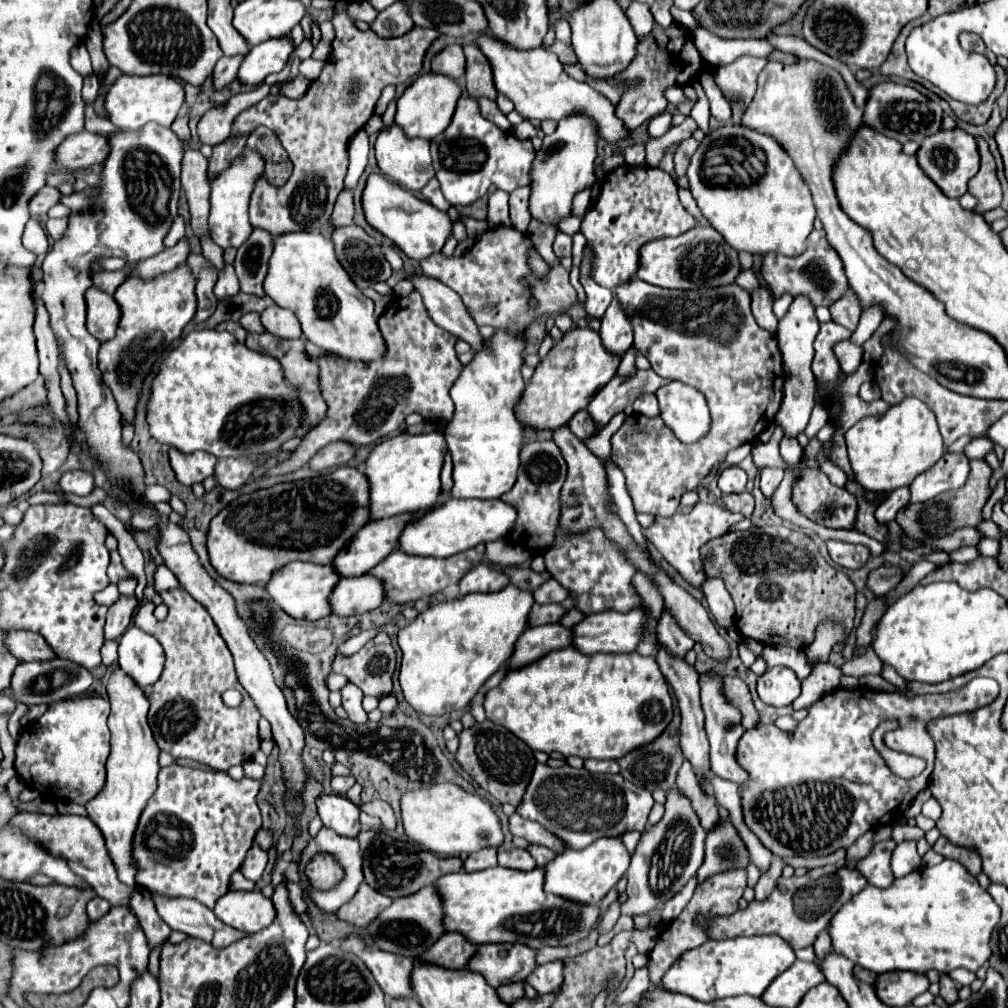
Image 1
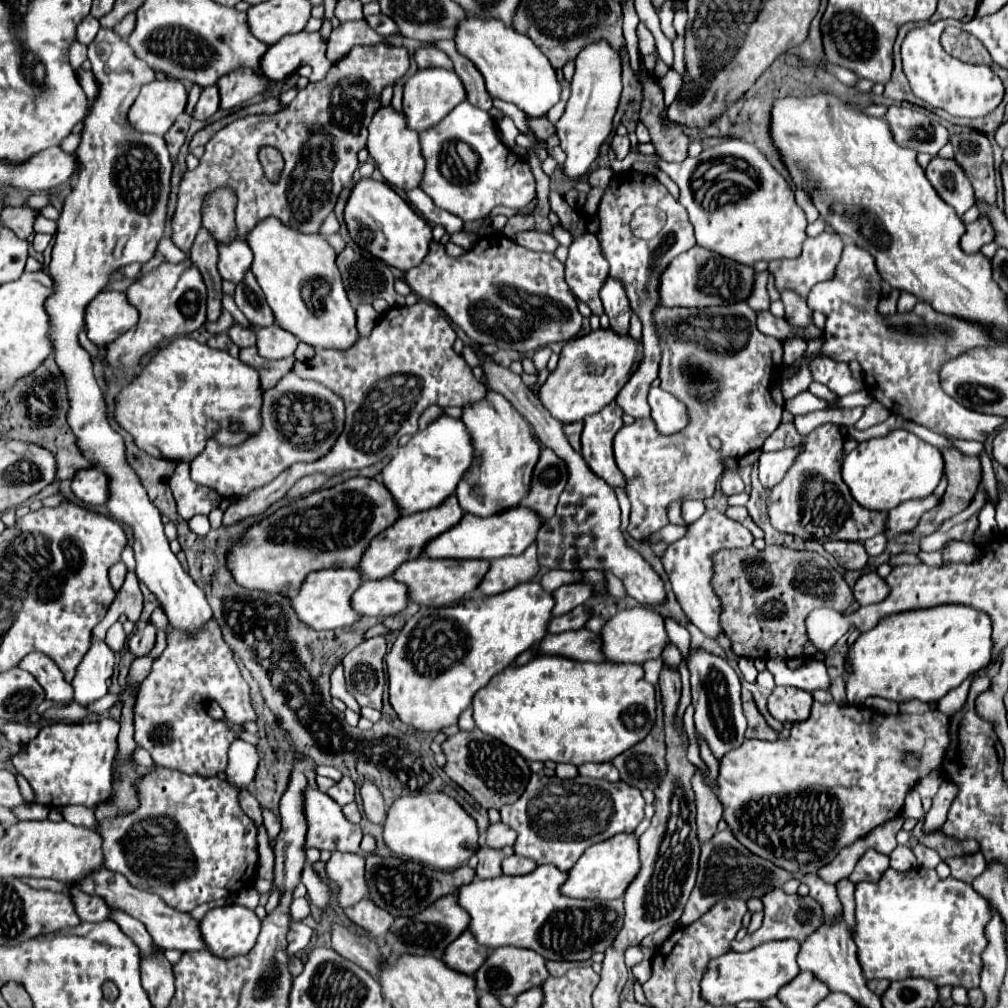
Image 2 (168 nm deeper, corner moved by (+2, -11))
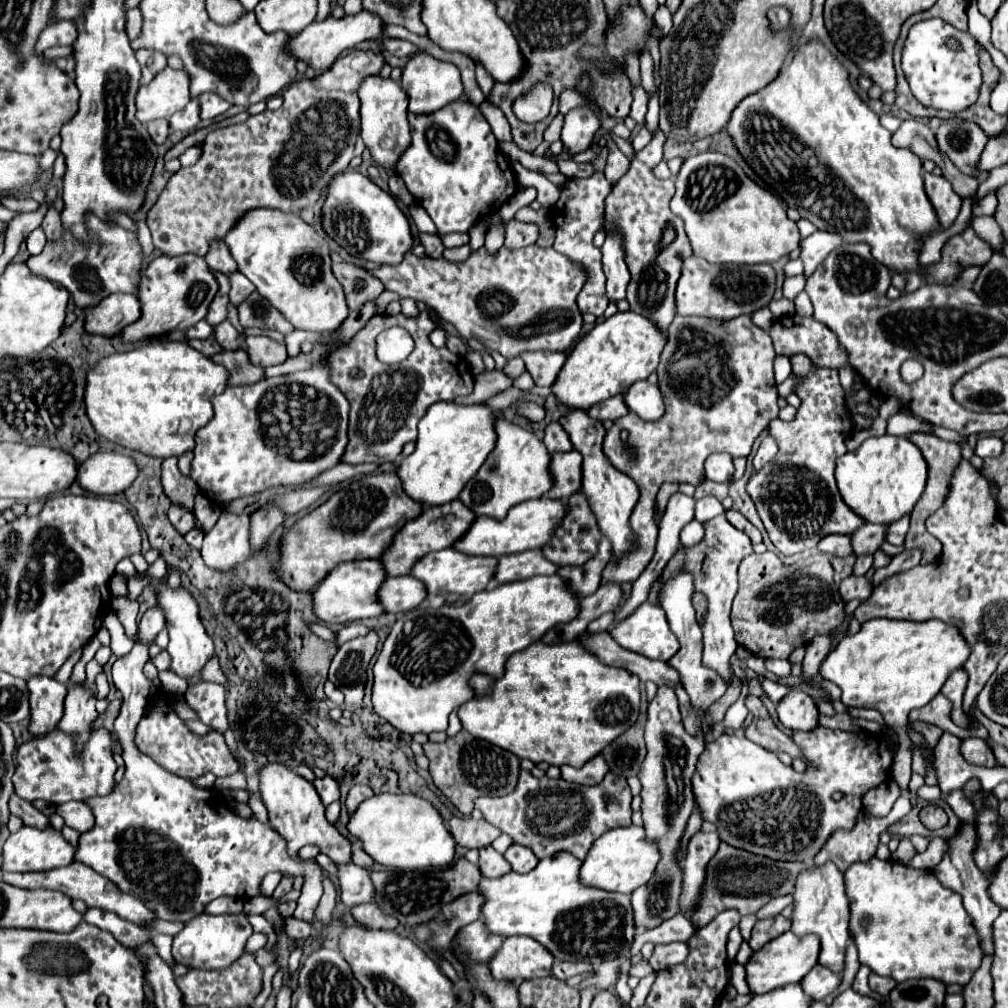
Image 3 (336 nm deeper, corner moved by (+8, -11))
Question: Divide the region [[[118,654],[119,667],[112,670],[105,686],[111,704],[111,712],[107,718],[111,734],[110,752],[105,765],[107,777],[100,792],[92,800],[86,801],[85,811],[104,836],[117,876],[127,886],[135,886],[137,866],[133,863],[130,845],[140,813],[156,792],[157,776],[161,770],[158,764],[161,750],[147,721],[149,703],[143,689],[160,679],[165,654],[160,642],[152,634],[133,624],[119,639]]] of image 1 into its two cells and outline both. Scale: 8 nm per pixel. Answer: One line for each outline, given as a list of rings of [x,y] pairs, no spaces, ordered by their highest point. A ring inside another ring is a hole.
[[[131,624],[119,639],[118,654],[119,668],[141,689],[160,679],[165,654],[152,634]]]
[[[118,667],[112,670],[107,679],[105,691],[111,704],[111,712],[107,718],[111,734],[110,752],[105,765],[107,777],[100,792],[92,800],[86,801],[85,811],[104,836],[117,876],[127,886],[135,886],[137,866],[133,863],[130,845],[140,813],[156,792],[157,776],[161,770],[158,755],[161,750],[147,721],[149,703],[143,689]]]

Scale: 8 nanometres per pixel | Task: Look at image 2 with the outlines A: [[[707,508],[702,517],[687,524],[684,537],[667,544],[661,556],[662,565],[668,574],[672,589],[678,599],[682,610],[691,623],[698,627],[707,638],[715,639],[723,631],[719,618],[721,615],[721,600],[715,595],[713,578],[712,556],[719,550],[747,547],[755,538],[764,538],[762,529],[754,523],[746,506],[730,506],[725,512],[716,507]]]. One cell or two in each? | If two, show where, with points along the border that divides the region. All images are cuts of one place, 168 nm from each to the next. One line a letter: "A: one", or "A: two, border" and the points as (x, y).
A: two, border (725, 512), (726, 515), (733, 520), (737, 520), (755, 537)

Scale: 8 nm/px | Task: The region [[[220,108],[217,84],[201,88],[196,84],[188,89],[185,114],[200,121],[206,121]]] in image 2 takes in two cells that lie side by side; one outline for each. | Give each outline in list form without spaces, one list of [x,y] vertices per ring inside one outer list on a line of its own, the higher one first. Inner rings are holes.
[[[196,84],[190,85],[188,89],[188,97],[187,97],[186,107],[185,107],[185,114],[187,114],[188,116],[192,117],[194,107],[196,107],[196,103],[202,91],[203,88],[201,88],[201,86],[198,86]]]
[[[217,84],[203,88],[201,95],[194,107],[192,117],[206,121],[220,108],[219,90]]]

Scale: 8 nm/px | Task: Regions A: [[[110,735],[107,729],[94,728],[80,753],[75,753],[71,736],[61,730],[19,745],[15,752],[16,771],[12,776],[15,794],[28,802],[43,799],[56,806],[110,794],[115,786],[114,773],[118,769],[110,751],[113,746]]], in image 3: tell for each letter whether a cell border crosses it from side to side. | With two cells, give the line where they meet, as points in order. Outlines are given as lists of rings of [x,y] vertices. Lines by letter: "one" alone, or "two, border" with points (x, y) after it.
A: one

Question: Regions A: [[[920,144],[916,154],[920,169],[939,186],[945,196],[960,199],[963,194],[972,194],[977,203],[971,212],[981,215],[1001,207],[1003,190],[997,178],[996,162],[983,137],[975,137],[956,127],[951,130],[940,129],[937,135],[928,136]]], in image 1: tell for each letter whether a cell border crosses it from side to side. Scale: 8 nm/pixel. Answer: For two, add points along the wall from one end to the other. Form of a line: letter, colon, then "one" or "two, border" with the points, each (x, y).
A: two, border (975, 137), (979, 165), (977, 172), (967, 183), (968, 192)

